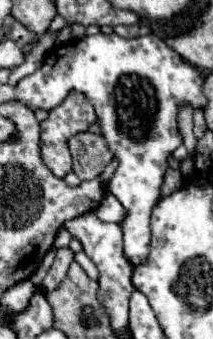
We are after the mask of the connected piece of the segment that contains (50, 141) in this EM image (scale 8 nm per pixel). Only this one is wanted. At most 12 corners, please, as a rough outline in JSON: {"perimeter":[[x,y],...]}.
{"perimeter":[[78,91],[40,123],[44,165],[64,177],[72,169],[68,137],[96,121]]}

